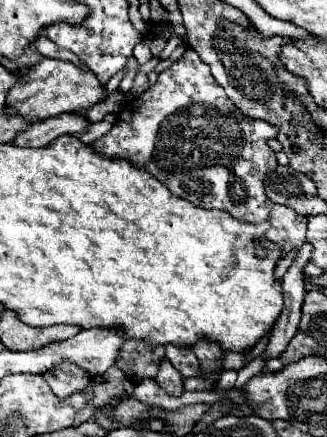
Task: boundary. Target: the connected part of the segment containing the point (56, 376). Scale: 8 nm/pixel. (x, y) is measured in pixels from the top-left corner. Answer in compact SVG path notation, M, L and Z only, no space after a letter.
M60 363L56 371L48 371L48 375L42 377L58 397L68 397L76 391L84 391L90 383L90 375L74 363Z

